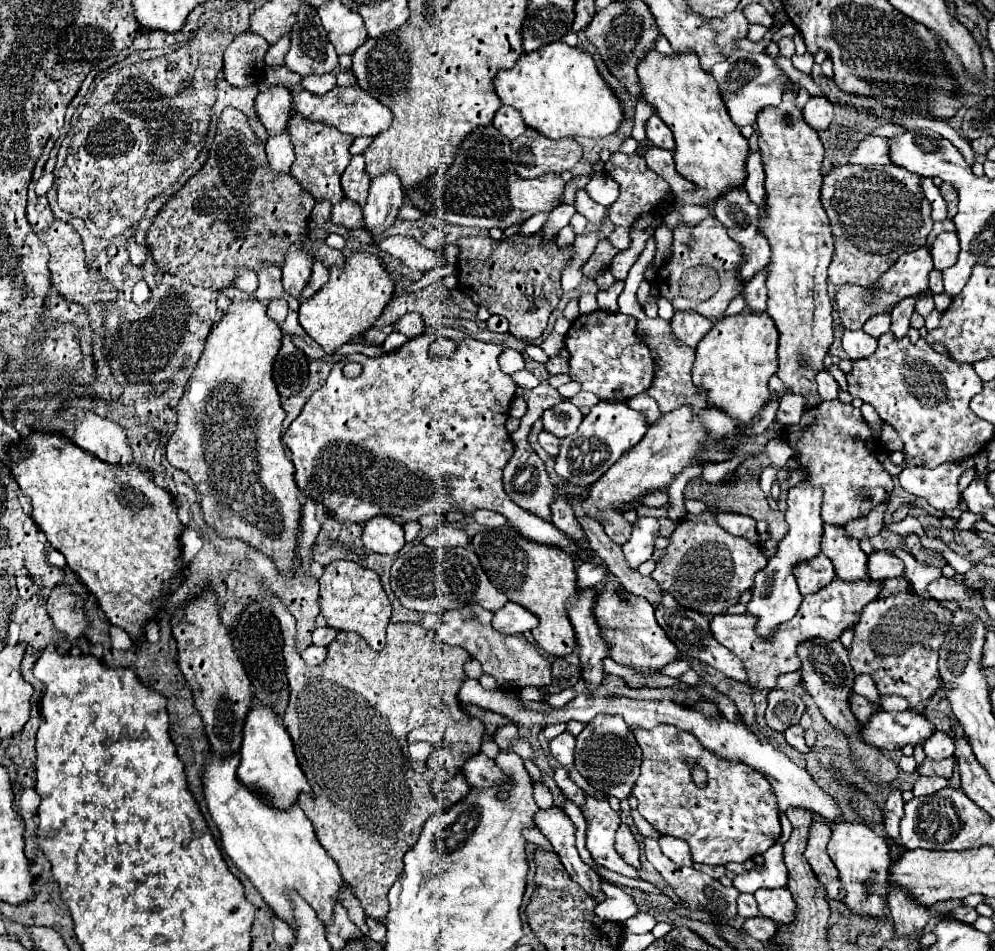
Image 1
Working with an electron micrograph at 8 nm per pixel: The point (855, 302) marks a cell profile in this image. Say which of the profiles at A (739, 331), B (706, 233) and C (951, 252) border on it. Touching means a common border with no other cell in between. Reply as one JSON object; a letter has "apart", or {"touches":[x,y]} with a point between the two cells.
{"A":"apart","B":"apart","C":{"touches":[931,259]}}

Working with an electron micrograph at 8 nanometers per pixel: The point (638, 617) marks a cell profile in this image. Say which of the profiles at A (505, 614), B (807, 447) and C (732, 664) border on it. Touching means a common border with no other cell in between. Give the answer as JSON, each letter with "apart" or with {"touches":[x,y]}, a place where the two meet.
{"A":"apart","B":"apart","C":{"touches":[665,632]}}

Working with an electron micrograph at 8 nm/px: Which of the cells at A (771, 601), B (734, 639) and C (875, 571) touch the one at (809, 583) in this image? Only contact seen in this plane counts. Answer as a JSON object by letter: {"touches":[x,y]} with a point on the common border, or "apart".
{"A":{"touches":[795,577]},"B":{"touches":[820,589]},"C":"apart"}

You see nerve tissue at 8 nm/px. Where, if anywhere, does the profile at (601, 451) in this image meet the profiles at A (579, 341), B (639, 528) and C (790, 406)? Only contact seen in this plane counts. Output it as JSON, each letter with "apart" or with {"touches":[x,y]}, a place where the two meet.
{"A":{"touches":[613,400]},"B":"apart","C":"apart"}

